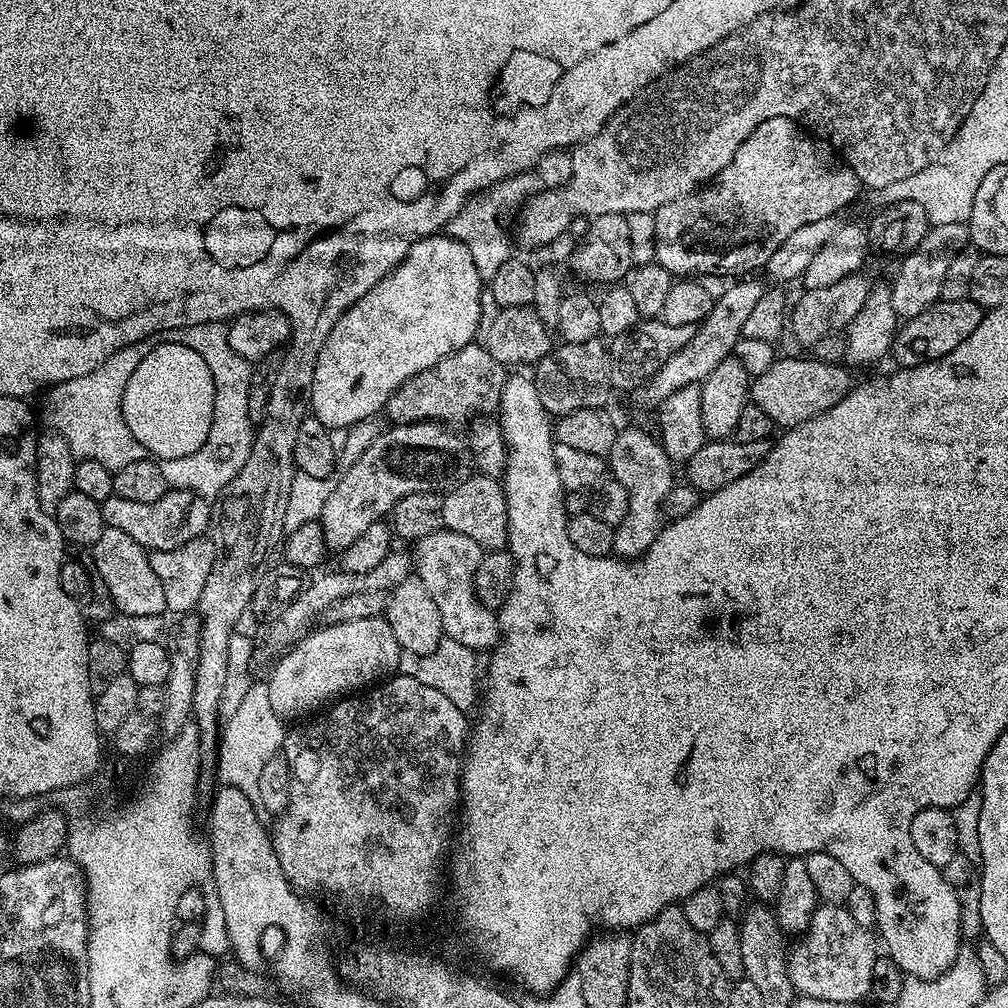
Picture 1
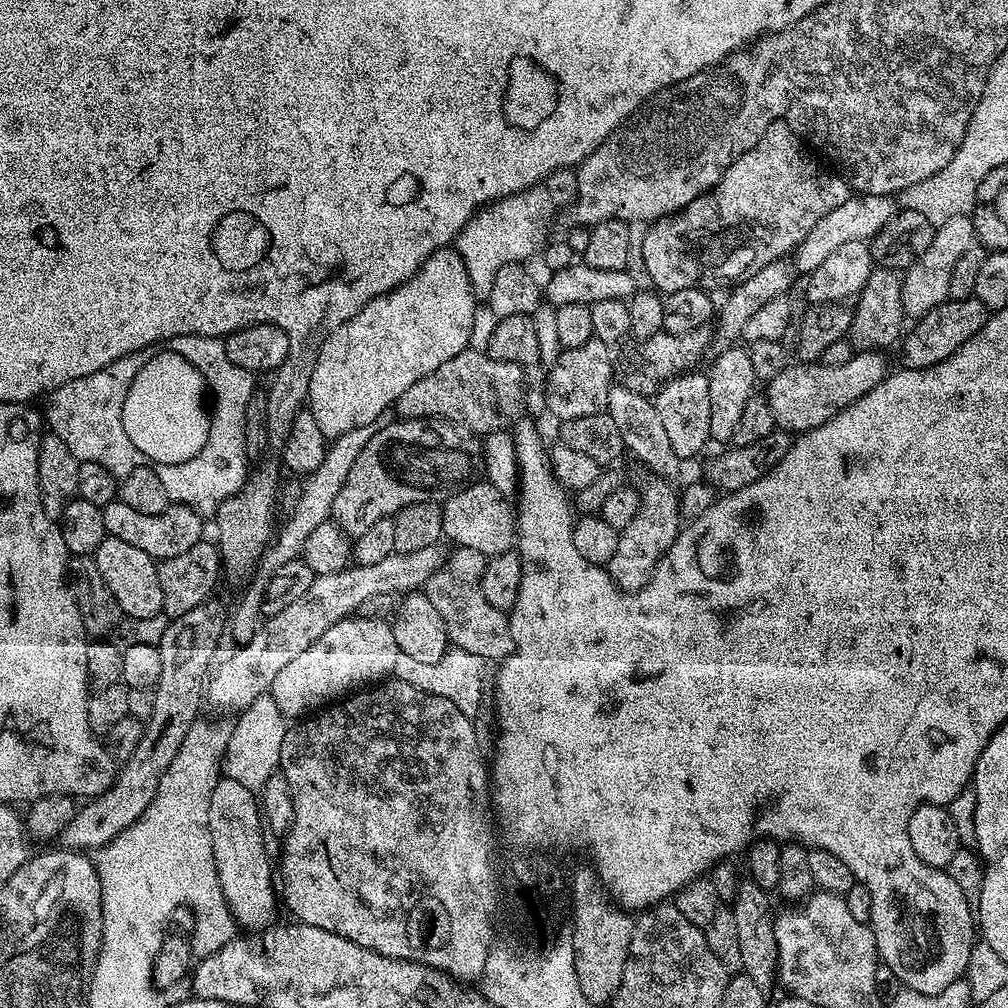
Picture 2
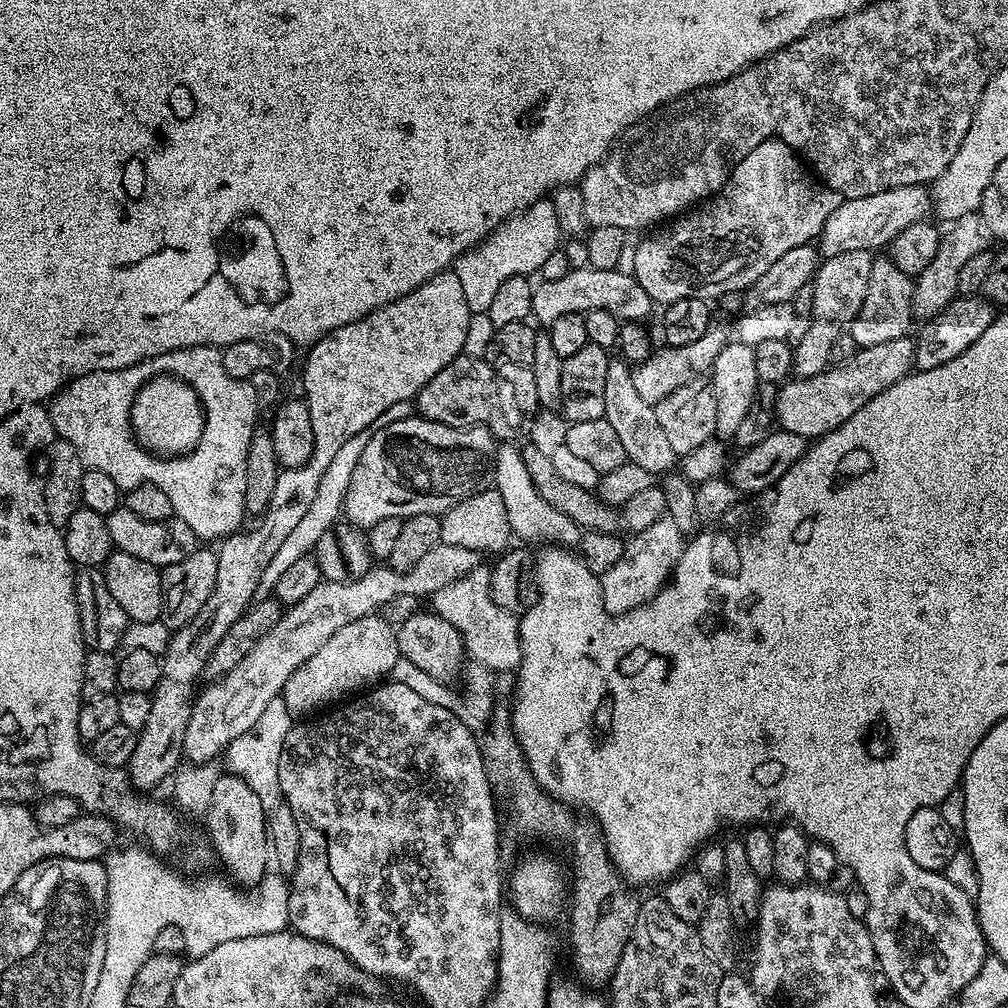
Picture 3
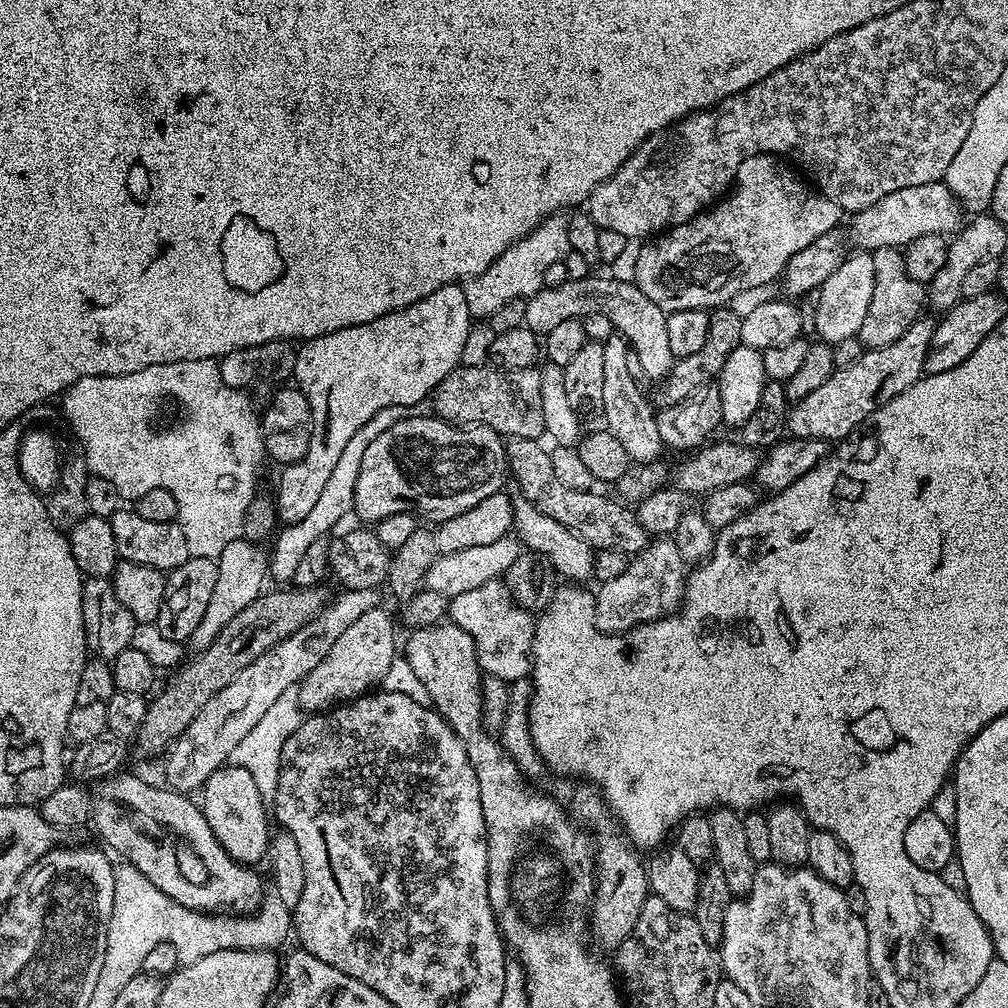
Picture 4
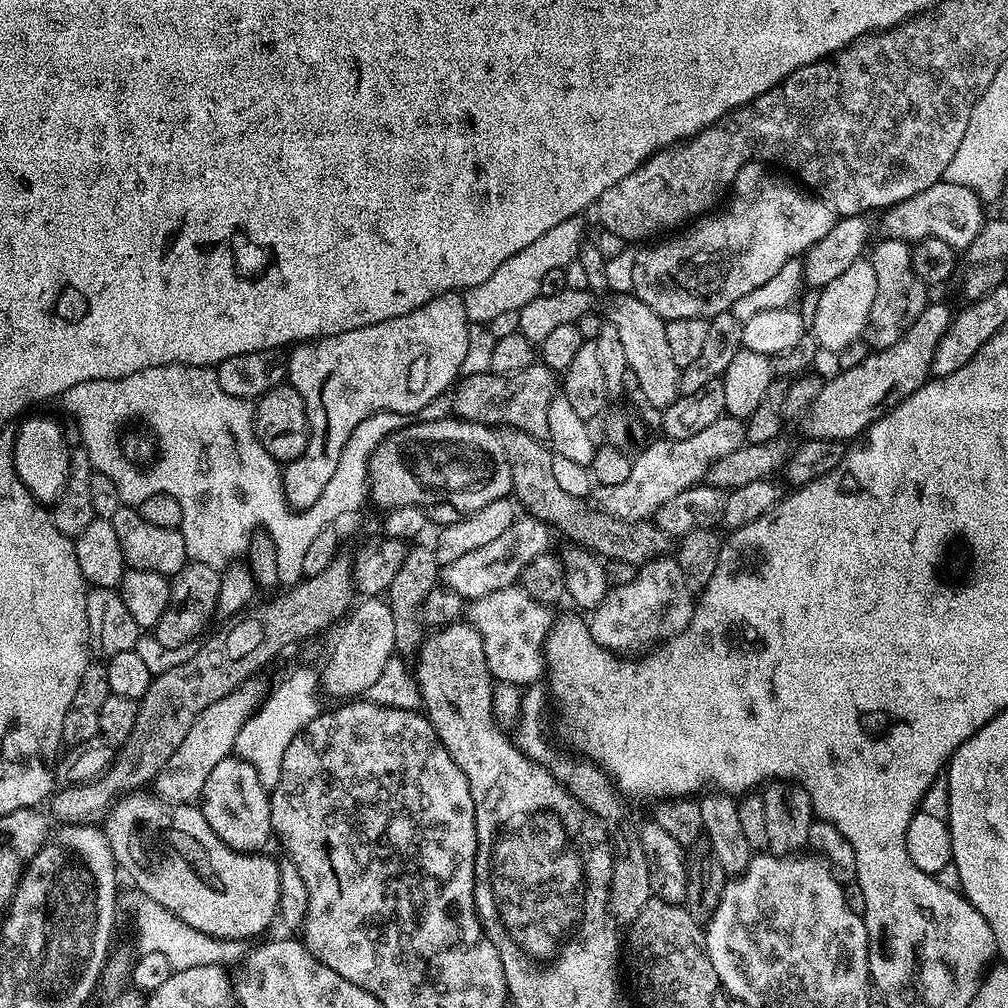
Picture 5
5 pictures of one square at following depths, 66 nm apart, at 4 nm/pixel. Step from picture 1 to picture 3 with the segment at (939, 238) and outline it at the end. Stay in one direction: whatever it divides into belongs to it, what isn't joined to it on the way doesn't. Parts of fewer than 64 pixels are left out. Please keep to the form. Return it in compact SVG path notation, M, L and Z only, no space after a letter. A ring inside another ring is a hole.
M979 211L962 214L962 218L951 221L949 228L952 229L949 232L945 231L940 237L938 254L934 254L934 262L930 262L930 266L926 266L926 270L922 270L922 274L915 277L912 285L912 315L920 322L932 320L939 312L946 310L946 306L950 306L952 300L957 299L958 273L961 272L962 266L966 266L966 262L974 258L974 254L989 251L990 248L988 227L980 217Z

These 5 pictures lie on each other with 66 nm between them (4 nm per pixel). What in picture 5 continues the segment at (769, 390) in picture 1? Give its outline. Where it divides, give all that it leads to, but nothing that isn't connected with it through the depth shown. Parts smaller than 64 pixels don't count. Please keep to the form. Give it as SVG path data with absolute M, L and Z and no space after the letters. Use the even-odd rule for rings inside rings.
M929 302L923 314L912 323L910 330L906 330L901 340L894 342L894 346L869 351L866 362L837 371L838 374L833 380L825 379L818 398L810 402L806 414L802 417L805 432L803 435L810 440L839 440L841 442L852 442L863 437L873 420L885 416L895 404L900 404L907 396L914 394L914 390L921 388L932 376L934 354L944 340L944 335L948 333L948 327L952 324L953 319L953 309L948 309L944 304Z

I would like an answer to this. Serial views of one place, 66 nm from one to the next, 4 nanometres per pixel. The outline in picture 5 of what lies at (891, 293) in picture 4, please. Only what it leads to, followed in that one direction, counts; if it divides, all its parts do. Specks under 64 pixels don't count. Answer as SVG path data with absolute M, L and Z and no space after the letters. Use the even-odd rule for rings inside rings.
M877 239L870 248L874 278L878 278L878 291L874 293L874 306L870 306L866 339L876 350L889 348L894 346L894 342L901 340L906 330L910 330L912 323L923 314L924 308L930 302L929 289L914 272L909 241L883 239L880 241Z

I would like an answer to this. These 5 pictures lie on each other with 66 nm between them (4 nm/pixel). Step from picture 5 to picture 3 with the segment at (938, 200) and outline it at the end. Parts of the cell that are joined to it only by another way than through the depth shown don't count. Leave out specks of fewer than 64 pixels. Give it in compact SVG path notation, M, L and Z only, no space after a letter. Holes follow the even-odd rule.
M911 184L882 190L866 198L841 199L838 210L826 218L826 226L818 237L818 251L827 258L846 254L850 250L866 250L875 253L887 249L892 240L914 222L925 219L930 212L930 192L925 185Z

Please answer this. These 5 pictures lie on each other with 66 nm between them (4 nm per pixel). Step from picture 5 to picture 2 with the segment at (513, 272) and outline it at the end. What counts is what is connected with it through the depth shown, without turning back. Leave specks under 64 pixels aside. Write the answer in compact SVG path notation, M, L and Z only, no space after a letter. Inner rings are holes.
M527 188L524 192L503 196L496 203L481 207L456 237L454 248L464 260L472 293L476 297L486 298L490 294L500 267L507 263L528 262L536 251L536 255L541 251L540 234L548 220L548 212L536 204L528 204L536 194L536 188Z

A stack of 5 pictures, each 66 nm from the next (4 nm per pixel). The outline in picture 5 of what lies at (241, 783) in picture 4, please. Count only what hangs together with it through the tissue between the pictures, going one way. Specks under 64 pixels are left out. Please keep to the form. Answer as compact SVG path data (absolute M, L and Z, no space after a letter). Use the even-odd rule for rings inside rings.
M235 754L218 762L210 778L206 778L202 811L206 822L210 822L210 830L235 852L259 853L273 839L269 789L258 782L258 770Z

